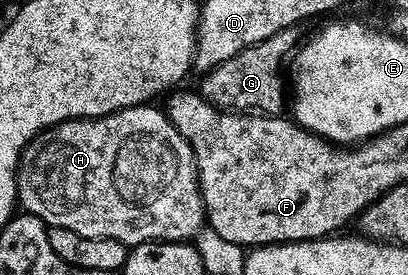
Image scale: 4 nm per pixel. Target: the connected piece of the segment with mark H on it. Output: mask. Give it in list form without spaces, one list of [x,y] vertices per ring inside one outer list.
[[[139,104],[135,108],[126,108],[120,112],[111,112],[108,116],[97,116],[94,120],[67,120],[63,124],[56,124],[46,132],[40,132],[26,148],[23,157],[19,159],[17,173],[17,192],[21,197],[21,208],[24,213],[30,214],[50,225],[51,228],[68,228],[73,234],[81,234],[85,238],[98,240],[116,240],[128,246],[149,244],[160,240],[178,240],[191,242],[202,228],[205,228],[205,213],[203,210],[203,195],[199,193],[199,171],[195,165],[195,155],[189,142],[181,136],[178,130],[171,125],[166,111],[159,112],[155,106]]]

